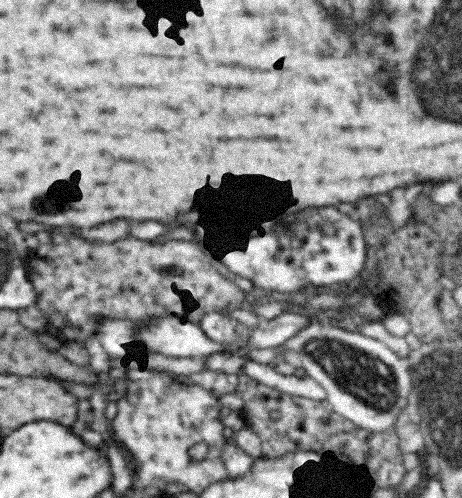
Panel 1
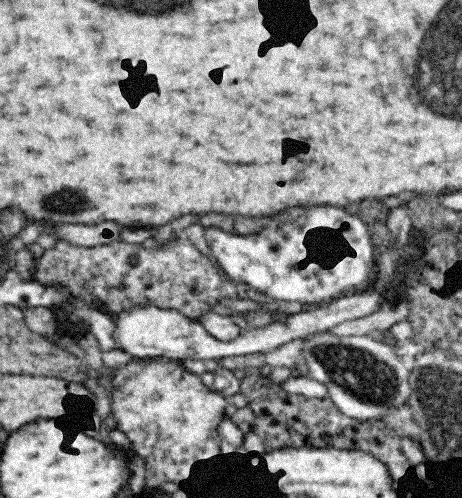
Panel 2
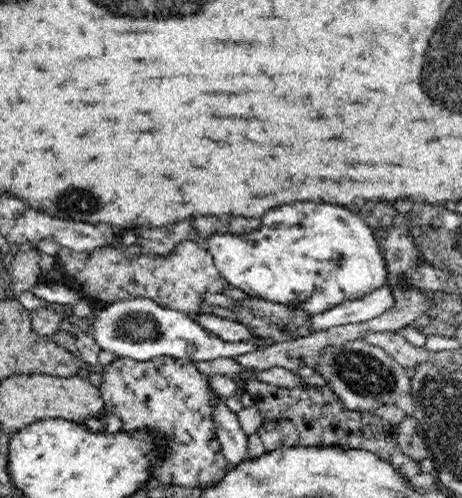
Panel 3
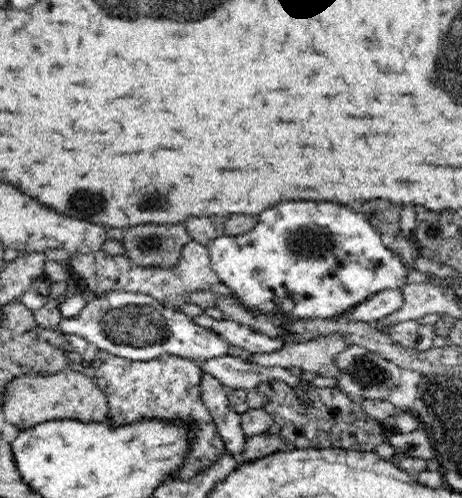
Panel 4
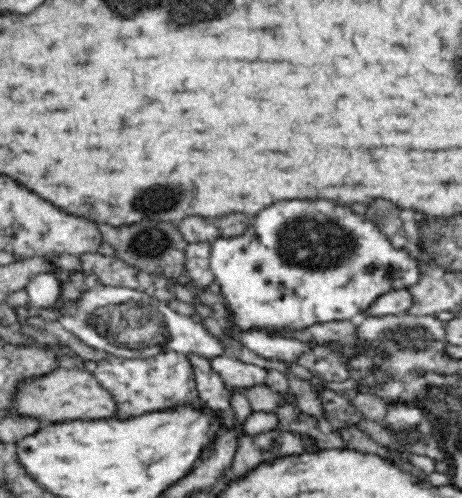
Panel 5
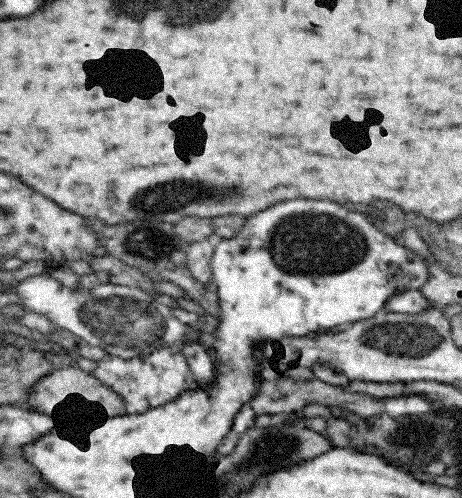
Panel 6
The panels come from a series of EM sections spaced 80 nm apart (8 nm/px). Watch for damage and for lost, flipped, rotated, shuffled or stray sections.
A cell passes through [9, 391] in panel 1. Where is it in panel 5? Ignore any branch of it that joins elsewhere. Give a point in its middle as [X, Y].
[67, 394]

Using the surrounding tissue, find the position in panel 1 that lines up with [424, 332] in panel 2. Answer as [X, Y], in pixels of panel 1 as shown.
[424, 332]

